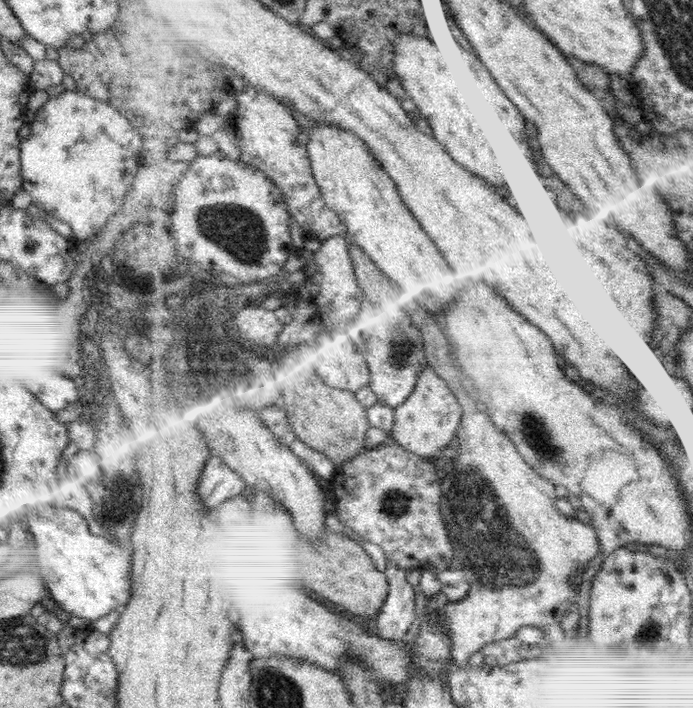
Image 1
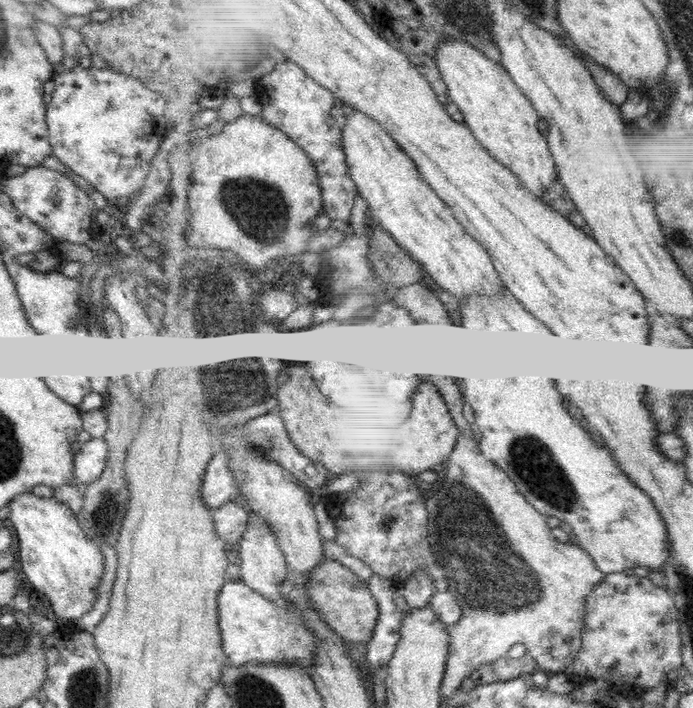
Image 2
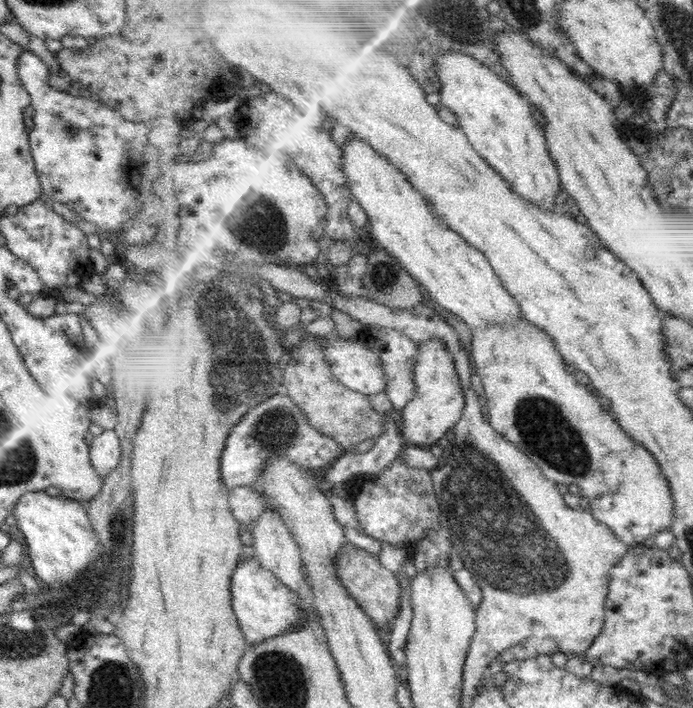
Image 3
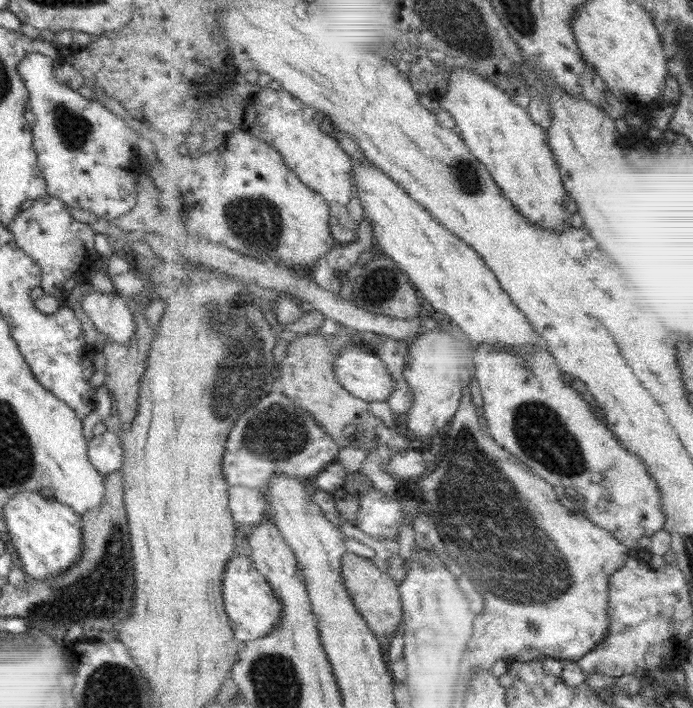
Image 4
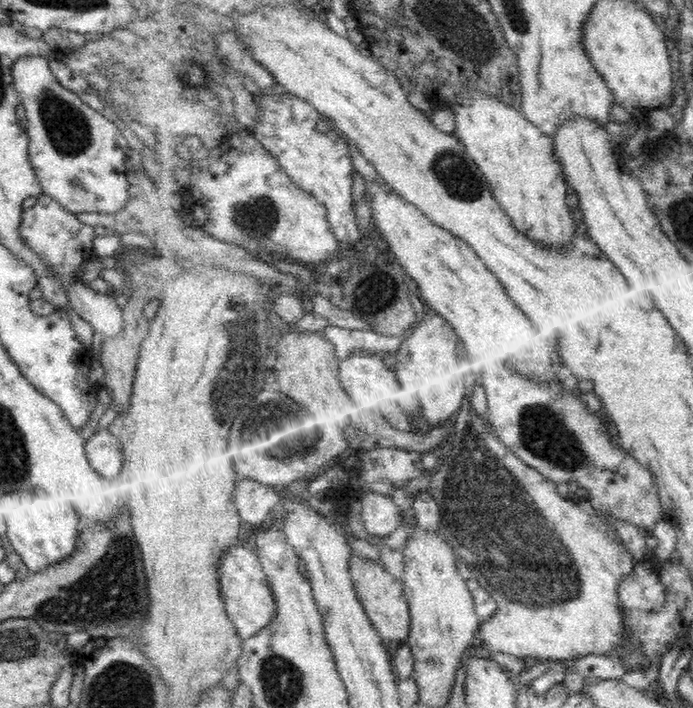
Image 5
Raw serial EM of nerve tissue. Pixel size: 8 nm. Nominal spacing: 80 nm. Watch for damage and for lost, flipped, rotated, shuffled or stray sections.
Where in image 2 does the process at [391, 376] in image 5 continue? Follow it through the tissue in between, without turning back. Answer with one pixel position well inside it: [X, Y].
[340, 378]

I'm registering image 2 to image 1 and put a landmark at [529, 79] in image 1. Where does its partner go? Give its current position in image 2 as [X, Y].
[543, 78]

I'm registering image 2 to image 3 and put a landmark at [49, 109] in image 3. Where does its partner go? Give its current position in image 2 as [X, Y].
[68, 82]

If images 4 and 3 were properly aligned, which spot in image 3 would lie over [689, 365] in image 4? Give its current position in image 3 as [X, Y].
[692, 361]

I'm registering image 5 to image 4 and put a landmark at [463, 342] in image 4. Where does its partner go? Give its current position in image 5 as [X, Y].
[459, 344]

